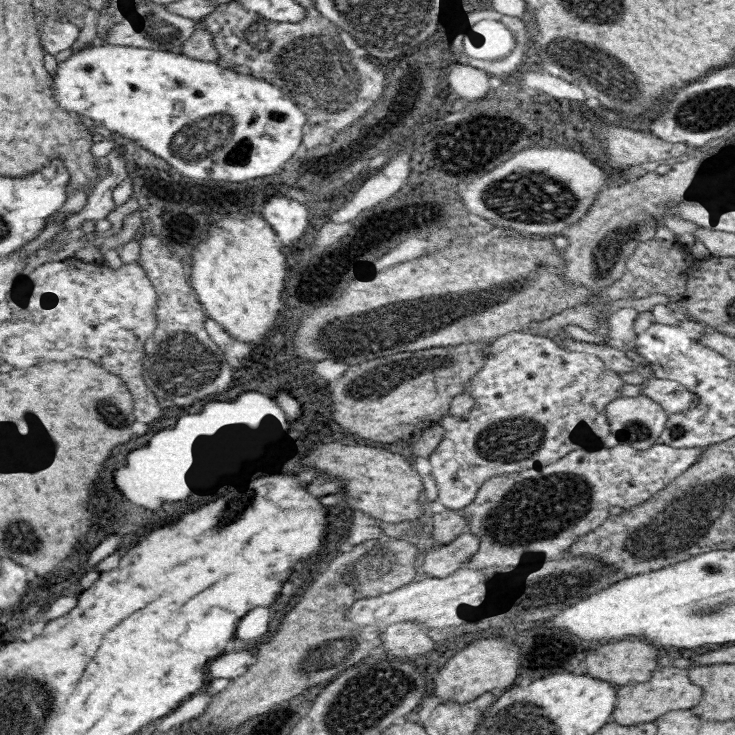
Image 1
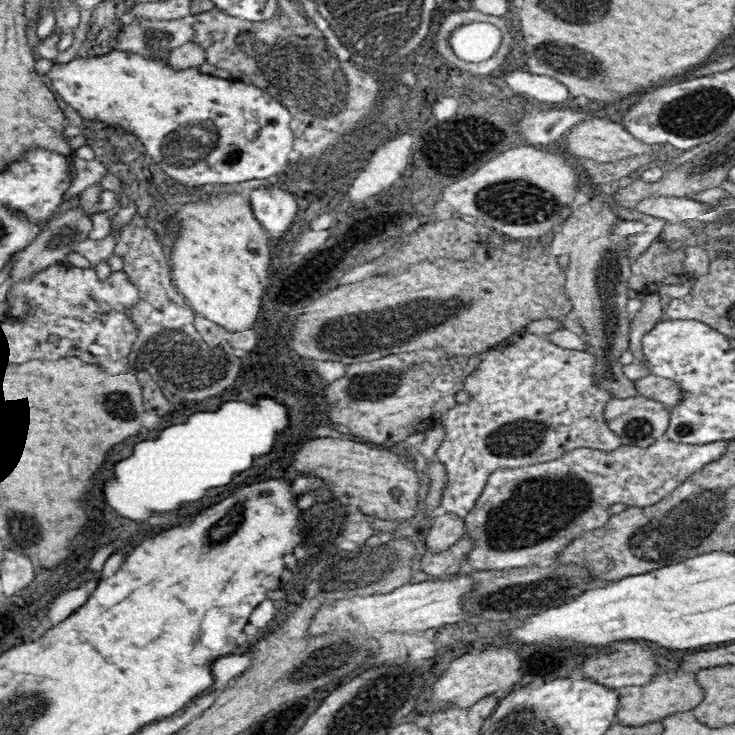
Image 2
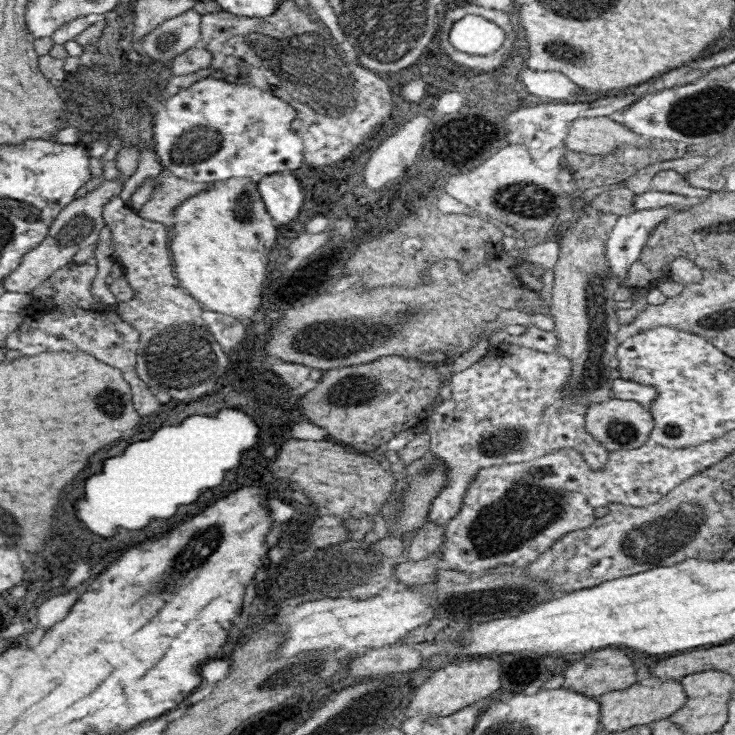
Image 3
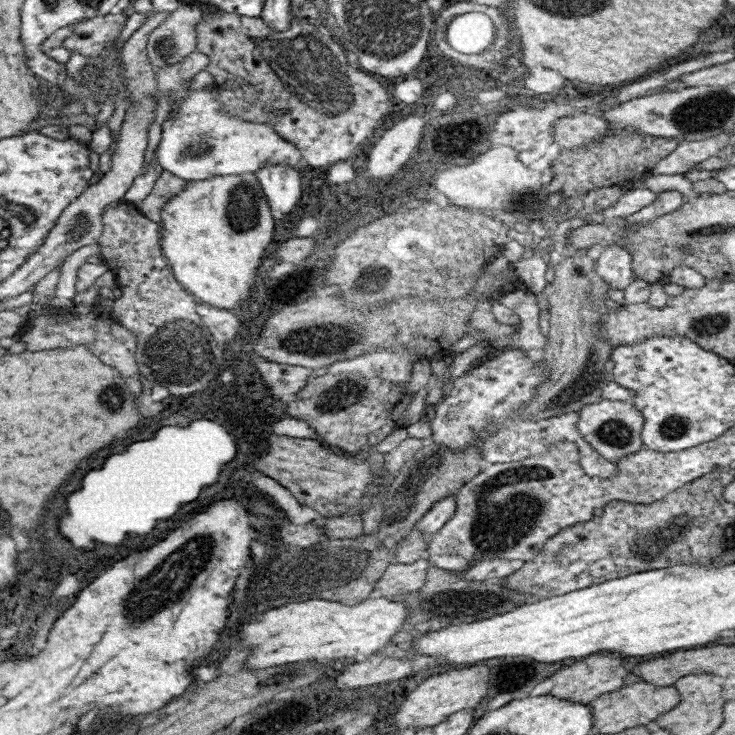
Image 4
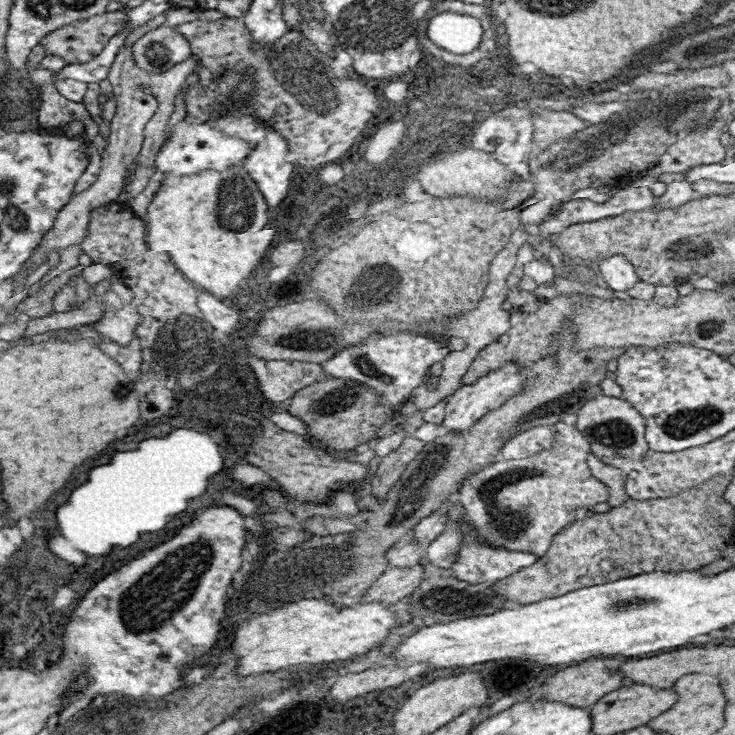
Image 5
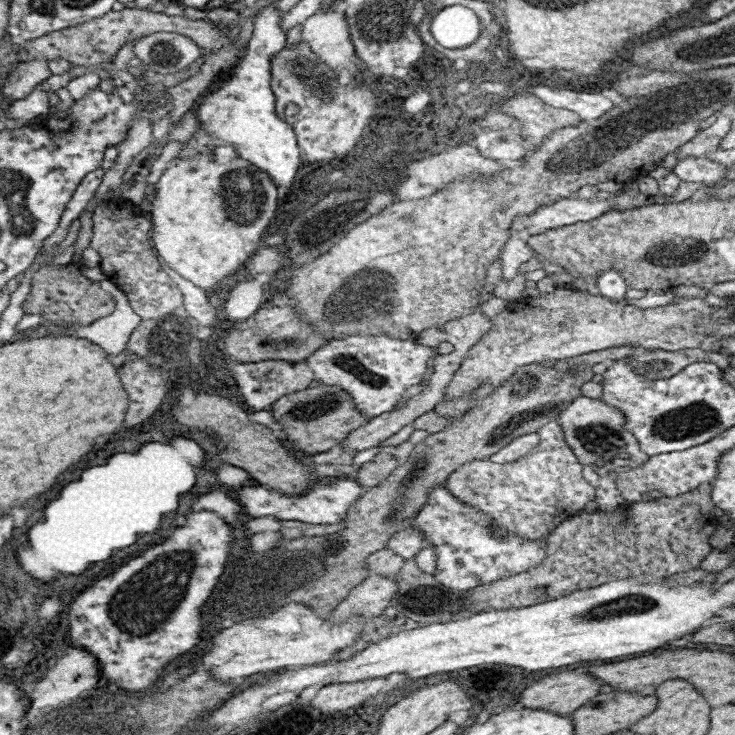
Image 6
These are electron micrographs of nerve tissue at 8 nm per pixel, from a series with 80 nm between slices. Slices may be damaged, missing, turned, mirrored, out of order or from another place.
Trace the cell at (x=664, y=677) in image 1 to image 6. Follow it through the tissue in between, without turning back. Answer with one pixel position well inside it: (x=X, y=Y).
(x=602, y=715)

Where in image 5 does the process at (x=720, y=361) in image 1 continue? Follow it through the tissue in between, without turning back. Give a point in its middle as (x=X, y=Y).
(x=690, y=397)

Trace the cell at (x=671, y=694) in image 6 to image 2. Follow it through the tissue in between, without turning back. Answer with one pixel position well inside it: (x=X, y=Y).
(x=722, y=706)

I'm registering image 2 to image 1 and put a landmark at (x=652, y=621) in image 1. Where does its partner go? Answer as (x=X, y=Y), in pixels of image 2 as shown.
(x=662, y=619)

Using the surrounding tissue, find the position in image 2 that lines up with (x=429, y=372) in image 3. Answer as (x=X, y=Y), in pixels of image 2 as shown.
(x=439, y=370)

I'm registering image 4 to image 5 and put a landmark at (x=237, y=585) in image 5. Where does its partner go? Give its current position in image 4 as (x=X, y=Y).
(x=229, y=587)

